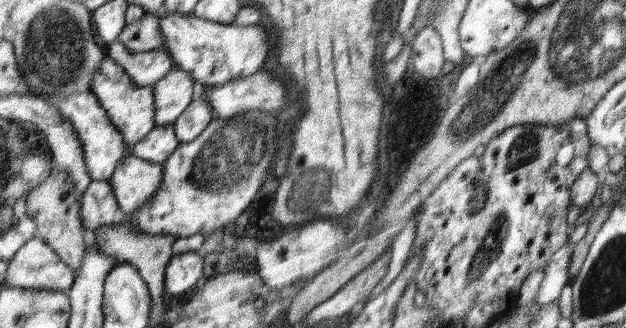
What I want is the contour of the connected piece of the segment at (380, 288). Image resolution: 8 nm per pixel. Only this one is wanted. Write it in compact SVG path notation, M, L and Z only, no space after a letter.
M416 217L411 219L404 229L395 237L392 243L392 255L387 274L379 281L379 284L371 291L372 296L381 294L398 277L404 269L406 258L408 257L411 246L415 242Z

